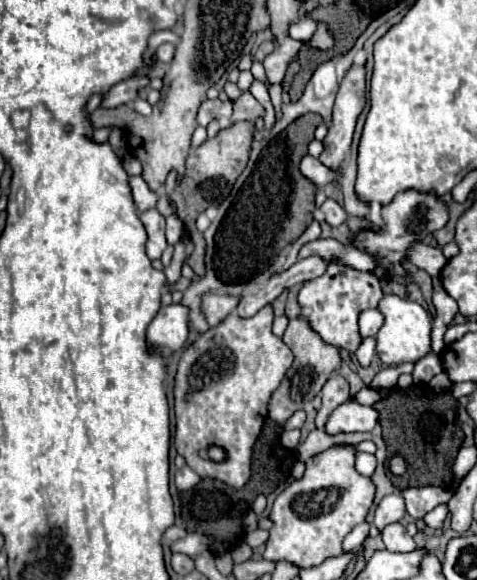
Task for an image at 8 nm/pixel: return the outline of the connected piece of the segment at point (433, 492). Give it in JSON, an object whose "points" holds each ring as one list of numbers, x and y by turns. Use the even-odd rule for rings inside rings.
{"points":[[411,487,411,489,401,491,401,495,405,497,407,513,413,519,423,519,431,509,435,509,441,503,447,503,453,491,443,489,443,487,421,487,421,489]]}

